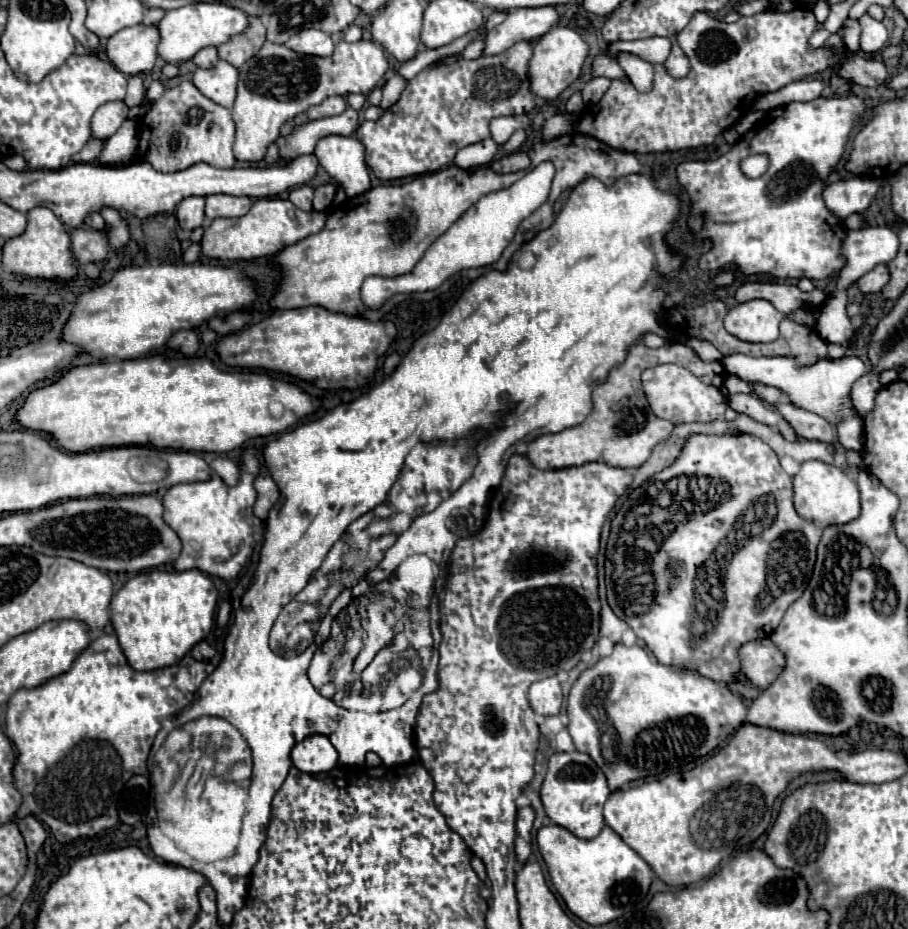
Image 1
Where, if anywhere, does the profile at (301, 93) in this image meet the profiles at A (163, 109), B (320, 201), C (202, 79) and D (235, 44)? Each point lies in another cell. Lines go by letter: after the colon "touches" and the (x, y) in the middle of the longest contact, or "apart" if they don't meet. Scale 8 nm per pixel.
A: touches (234, 136)
B: apart
C: touches (236, 88)
D: touches (254, 55)

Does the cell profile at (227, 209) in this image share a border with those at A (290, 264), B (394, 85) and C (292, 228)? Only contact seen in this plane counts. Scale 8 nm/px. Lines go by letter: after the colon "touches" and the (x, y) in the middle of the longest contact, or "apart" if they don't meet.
A: apart
B: apart
C: touches (233, 217)

